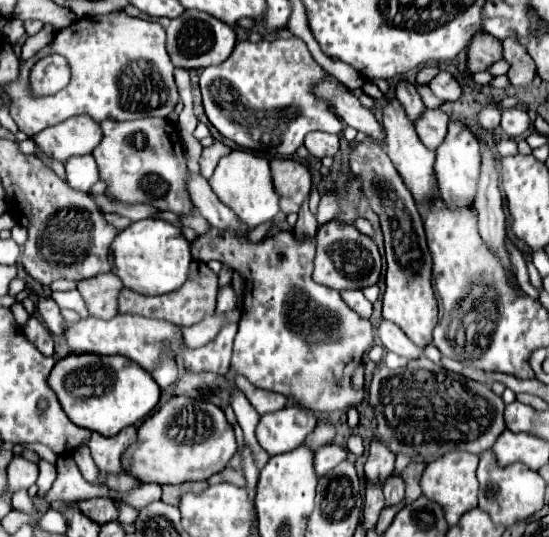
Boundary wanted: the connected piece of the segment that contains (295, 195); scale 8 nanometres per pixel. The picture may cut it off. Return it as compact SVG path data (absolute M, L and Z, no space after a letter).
M274 158L270 160L270 168L274 186L280 194L280 210L284 214L298 212L312 190L310 170L292 158Z

